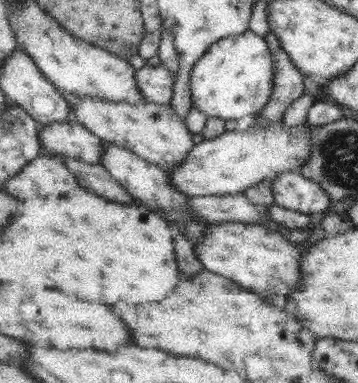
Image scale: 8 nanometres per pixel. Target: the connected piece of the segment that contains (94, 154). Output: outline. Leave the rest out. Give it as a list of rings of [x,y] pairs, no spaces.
[[[50,122],[40,126],[40,152],[46,156],[67,155],[88,164],[99,164],[107,142],[80,123]]]

